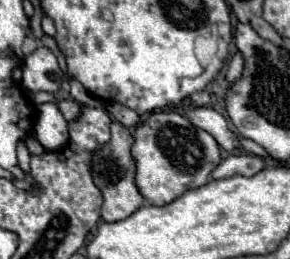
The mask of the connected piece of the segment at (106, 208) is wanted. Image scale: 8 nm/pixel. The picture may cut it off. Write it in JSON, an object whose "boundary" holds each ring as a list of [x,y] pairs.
{"boundary":[[[112,122],[110,126],[110,132],[112,132],[112,138],[110,142],[102,144],[94,154],[92,154],[92,164],[90,164],[90,170],[92,170],[92,178],[94,178],[94,184],[98,186],[98,190],[102,192],[104,196],[104,204],[102,204],[102,220],[106,222],[118,222],[118,220],[124,220],[126,216],[130,216],[132,212],[136,212],[142,204],[144,204],[144,196],[140,194],[136,182],[134,182],[134,176],[136,176],[136,162],[132,158],[132,144],[134,144],[134,138],[130,134],[130,130],[126,126],[122,126],[120,122]]]}

